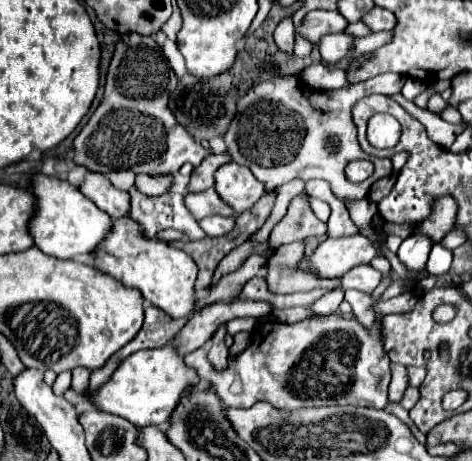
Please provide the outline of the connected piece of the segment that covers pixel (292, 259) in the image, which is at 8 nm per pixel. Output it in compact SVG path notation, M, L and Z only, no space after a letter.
M304 242L286 244L274 252L274 256L268 262L268 288L272 292L290 294L290 292L302 292L320 286L316 278L310 278L310 274L296 270L302 252L304 252Z

